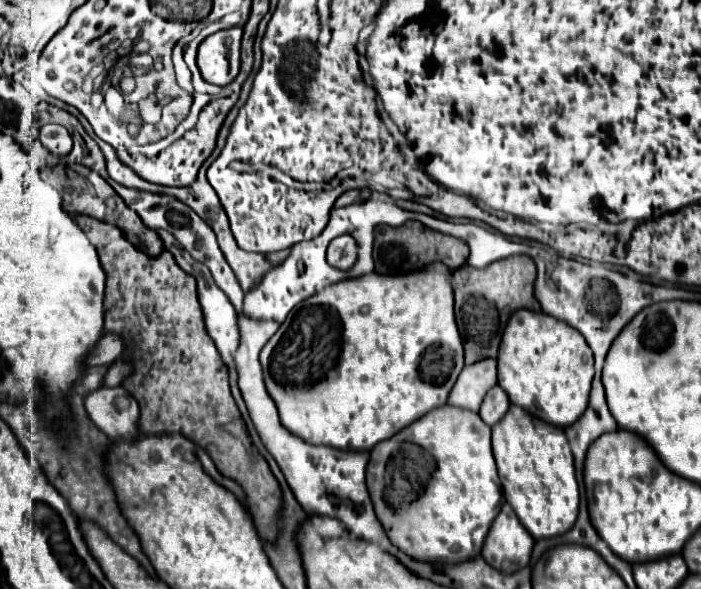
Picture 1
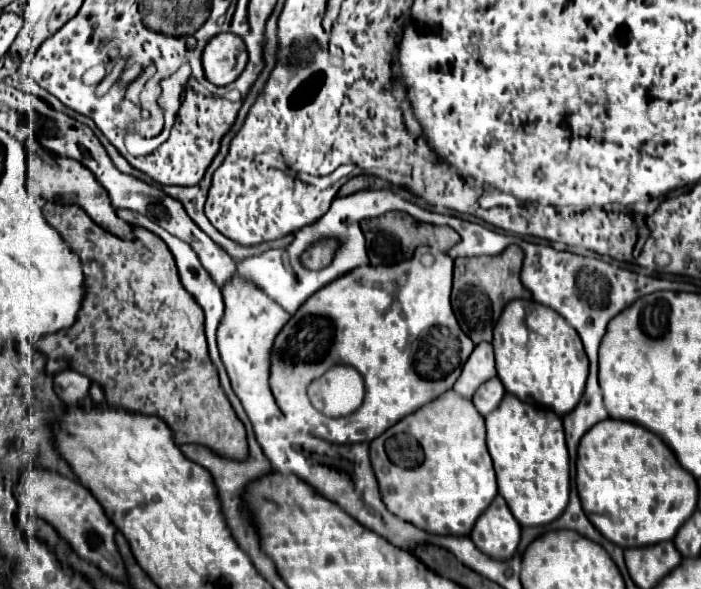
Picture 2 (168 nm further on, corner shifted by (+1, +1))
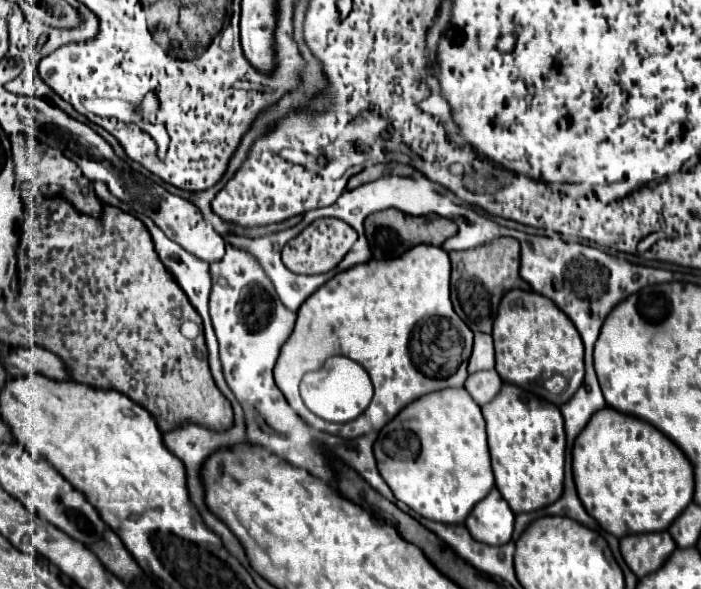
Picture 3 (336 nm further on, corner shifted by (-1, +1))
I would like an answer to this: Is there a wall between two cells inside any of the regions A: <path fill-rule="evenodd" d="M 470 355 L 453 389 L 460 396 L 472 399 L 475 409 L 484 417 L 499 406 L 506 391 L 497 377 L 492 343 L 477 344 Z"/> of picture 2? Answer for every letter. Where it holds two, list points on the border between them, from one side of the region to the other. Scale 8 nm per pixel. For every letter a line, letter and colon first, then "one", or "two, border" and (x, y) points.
A: two, border (496, 377), (488, 378), (472, 394), (472, 398)

